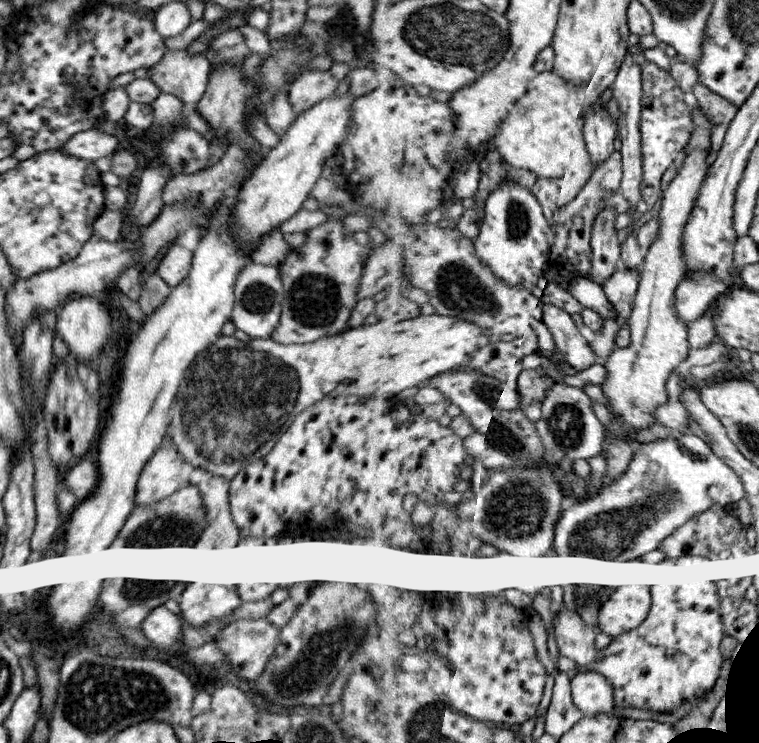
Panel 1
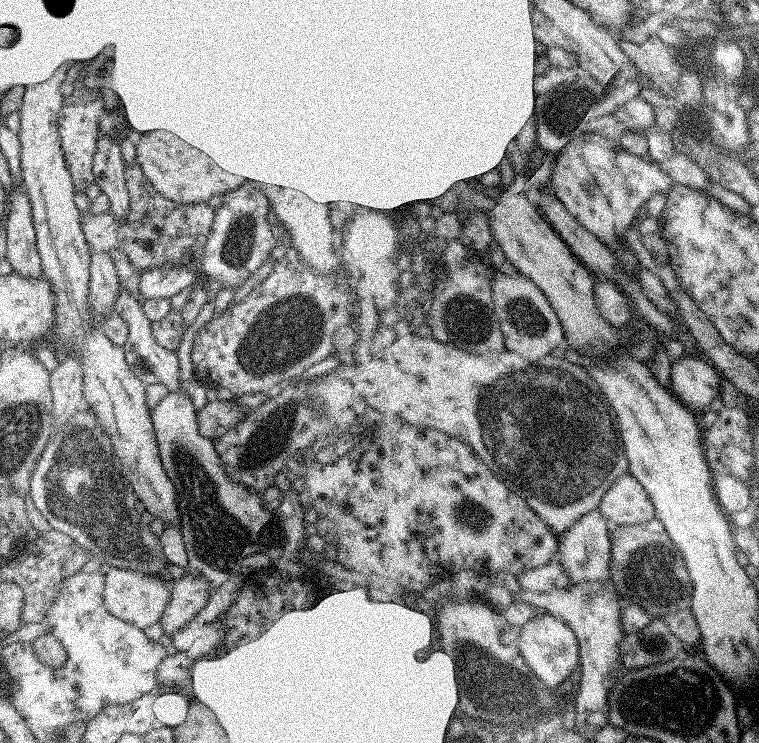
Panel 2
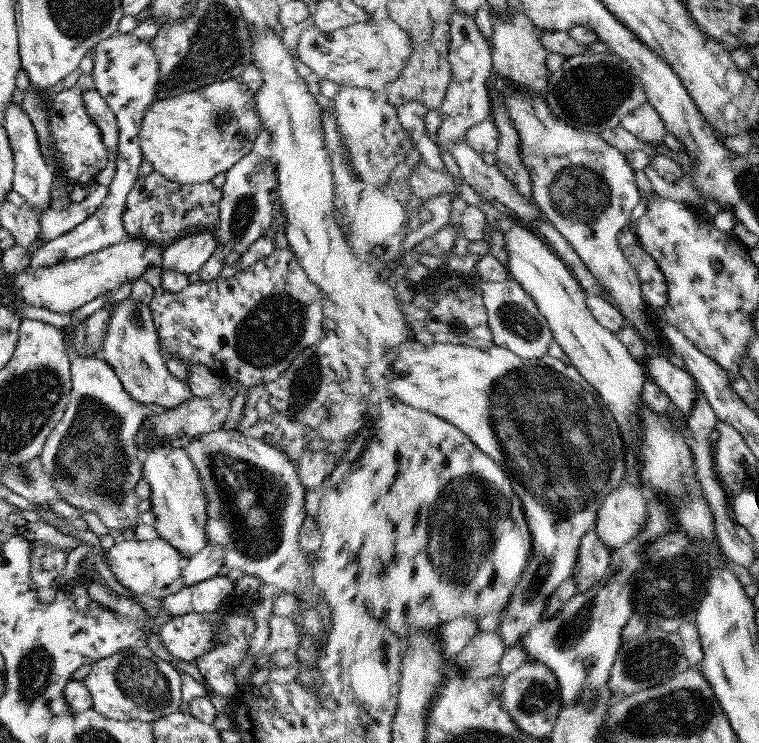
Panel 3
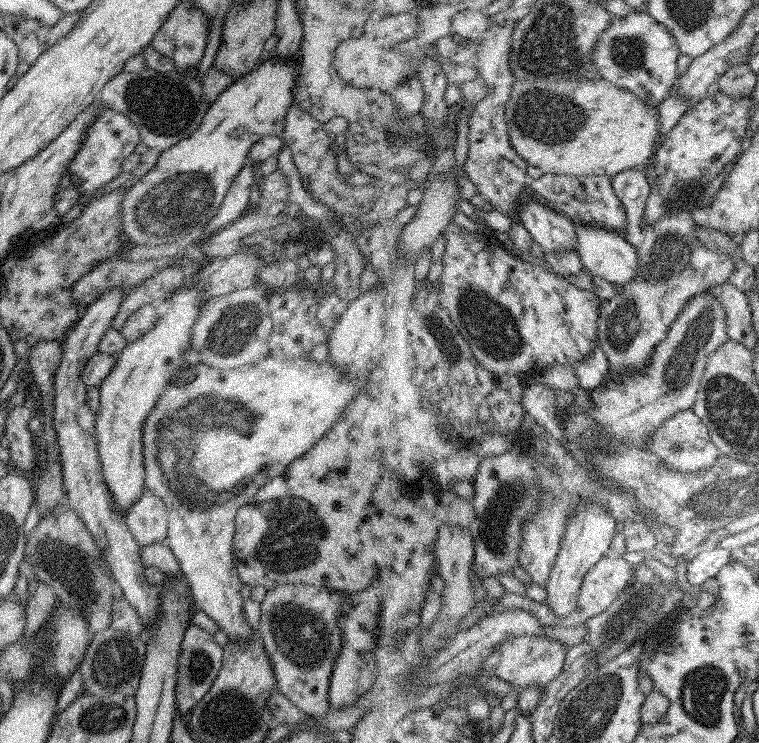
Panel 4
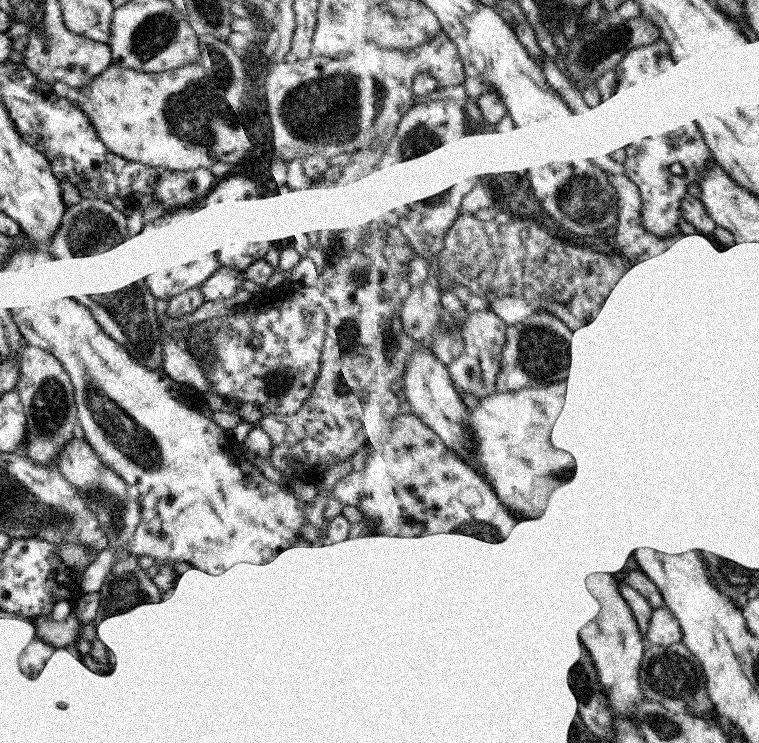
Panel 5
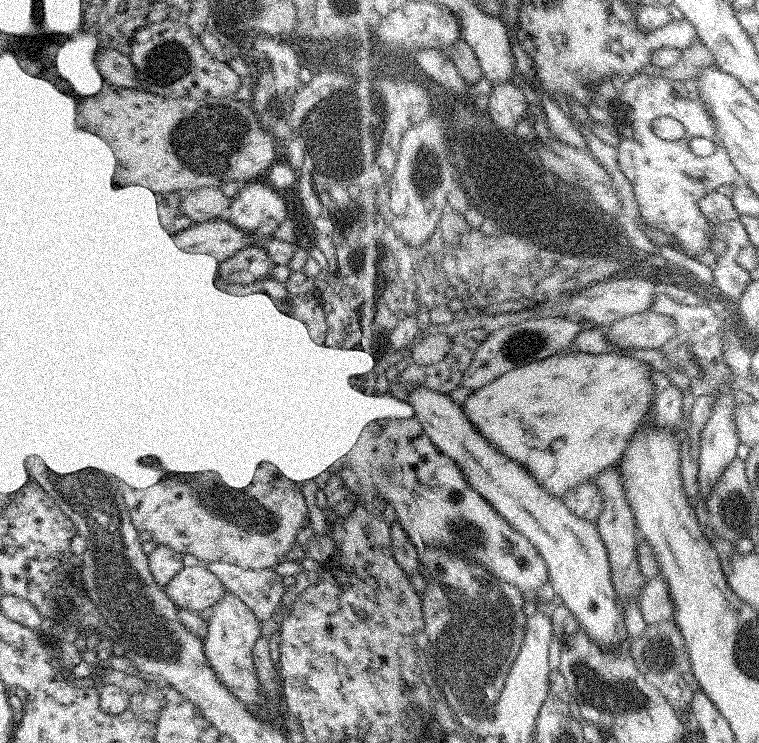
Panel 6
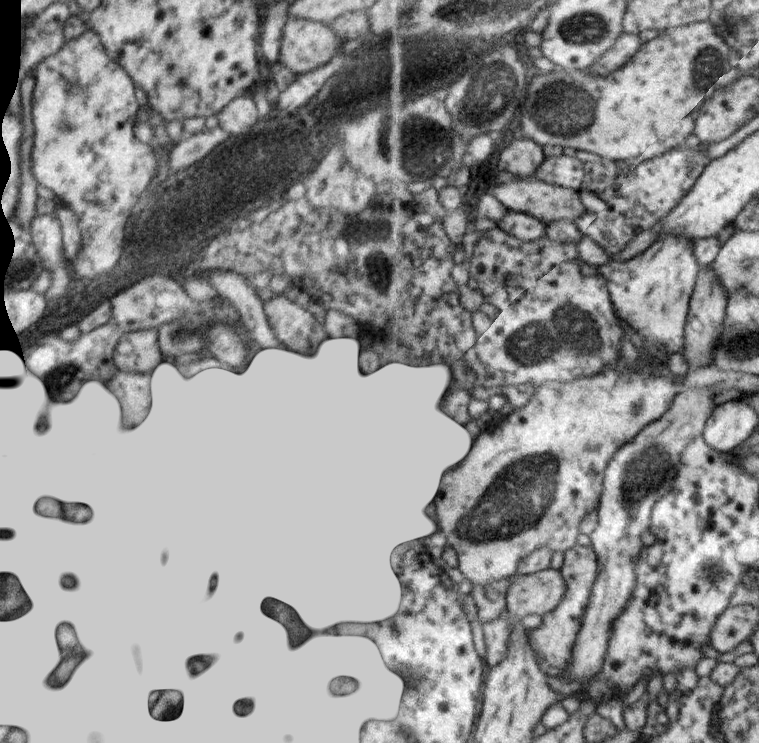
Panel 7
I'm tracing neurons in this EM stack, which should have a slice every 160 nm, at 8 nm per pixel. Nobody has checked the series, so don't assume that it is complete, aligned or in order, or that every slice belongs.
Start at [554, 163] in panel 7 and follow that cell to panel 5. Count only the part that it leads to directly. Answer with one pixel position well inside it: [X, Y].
[174, 190]

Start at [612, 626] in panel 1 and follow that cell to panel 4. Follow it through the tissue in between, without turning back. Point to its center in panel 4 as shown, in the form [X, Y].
[603, 583]

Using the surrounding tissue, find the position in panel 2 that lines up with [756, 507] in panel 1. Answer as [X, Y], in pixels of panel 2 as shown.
[9, 515]

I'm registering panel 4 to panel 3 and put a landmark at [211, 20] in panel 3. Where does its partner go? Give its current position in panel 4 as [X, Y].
[560, 22]

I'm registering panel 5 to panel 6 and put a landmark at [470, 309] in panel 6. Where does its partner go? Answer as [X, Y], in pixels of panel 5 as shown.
[499, 302]

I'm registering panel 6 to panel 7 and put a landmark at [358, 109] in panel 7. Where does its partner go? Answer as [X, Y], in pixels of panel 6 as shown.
[401, 91]

